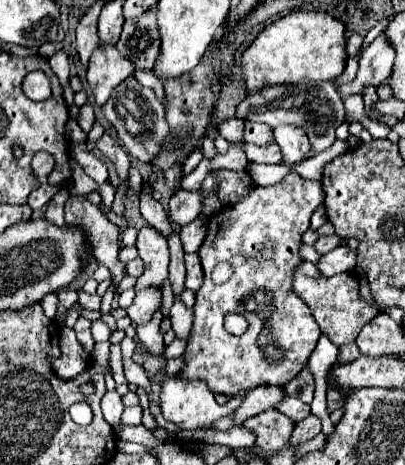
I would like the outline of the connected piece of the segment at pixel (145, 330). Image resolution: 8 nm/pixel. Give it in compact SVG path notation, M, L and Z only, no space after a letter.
M161 307L153 313L153 319L147 323L147 325L139 325L137 327L137 337L145 343L145 347L149 349L149 353L153 357L163 357L163 351L165 351L165 343L163 343L163 335L159 331L159 323L163 319L163 313L161 313Z

